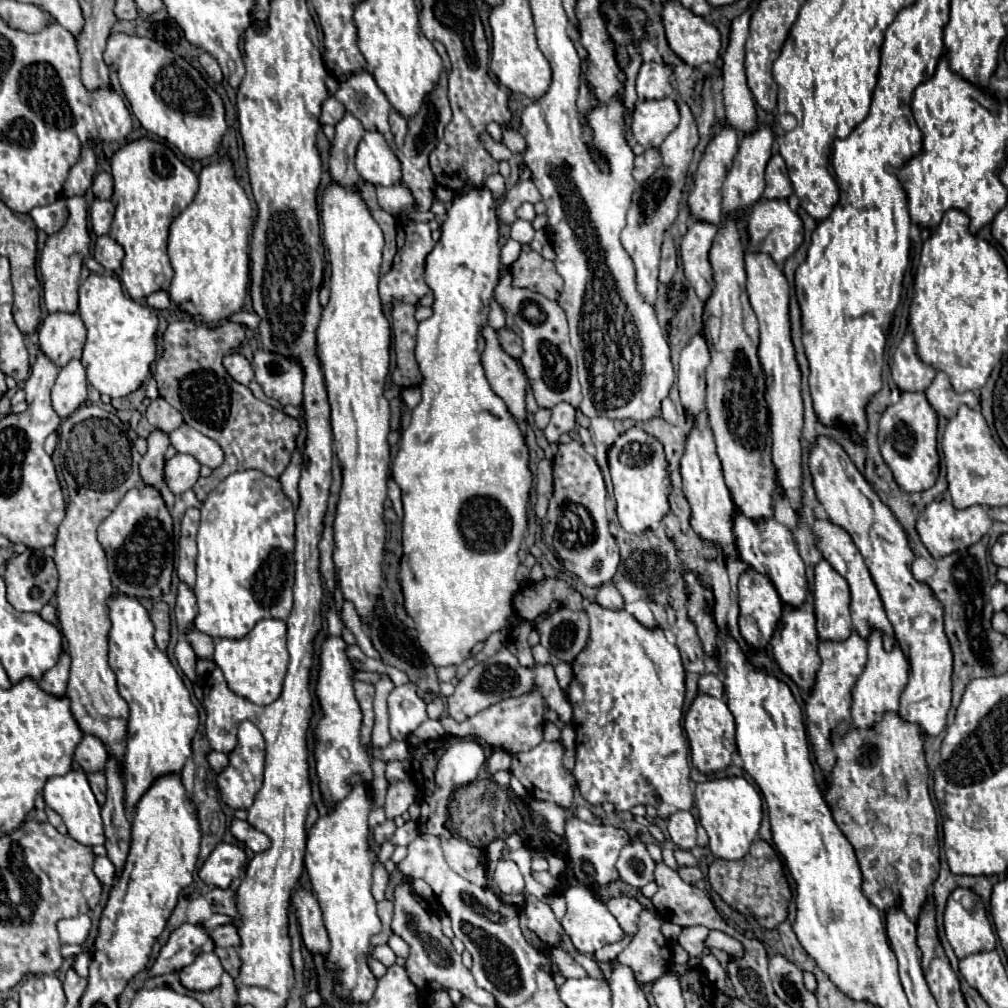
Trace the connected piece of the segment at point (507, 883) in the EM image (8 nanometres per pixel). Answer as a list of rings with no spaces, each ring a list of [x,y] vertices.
[[[498,861],[494,881],[498,883],[502,893],[522,893],[525,891],[525,882],[514,861]]]

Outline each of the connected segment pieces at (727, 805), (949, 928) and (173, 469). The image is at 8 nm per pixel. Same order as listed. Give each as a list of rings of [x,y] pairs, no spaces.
[[[744,777],[710,779],[696,785],[696,807],[700,811],[700,825],[710,837],[710,851],[720,859],[742,859],[752,841],[758,837],[762,821],[762,797]]]
[[[958,887],[948,897],[948,905],[946,905],[946,911],[944,911],[944,929],[946,929],[946,937],[948,937],[948,941],[950,941],[958,959],[964,959],[972,953],[994,951],[996,949],[996,935],[994,935],[992,925],[988,921],[986,909],[984,909],[980,897],[970,889]]]
[[[178,453],[172,459],[168,459],[164,473],[166,473],[166,481],[168,481],[170,491],[174,495],[180,495],[180,493],[192,489],[200,477],[200,467],[202,465],[192,455]]]

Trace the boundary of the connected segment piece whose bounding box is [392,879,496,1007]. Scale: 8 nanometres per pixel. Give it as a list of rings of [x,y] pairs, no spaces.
[[[402,879],[392,893],[392,903],[394,903],[394,917],[392,917],[392,931],[402,937],[408,947],[410,947],[410,957],[406,961],[406,971],[410,981],[418,987],[418,989],[426,989],[426,991],[436,991],[436,989],[458,989],[464,997],[472,999],[478,1005],[486,1005],[486,1007],[496,1007],[496,999],[476,987],[472,973],[462,965],[460,955],[454,951],[452,941],[442,933],[442,925],[438,915],[434,915],[434,911],[430,909],[430,905],[414,891],[412,883],[408,879]]]

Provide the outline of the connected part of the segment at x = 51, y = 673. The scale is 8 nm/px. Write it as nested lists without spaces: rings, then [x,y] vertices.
[[[66,651],[60,653],[60,659],[58,663],[48,669],[44,673],[44,677],[40,679],[40,687],[46,691],[46,693],[52,693],[52,695],[66,695],[66,685],[68,685],[68,671],[70,671],[70,655]]]

